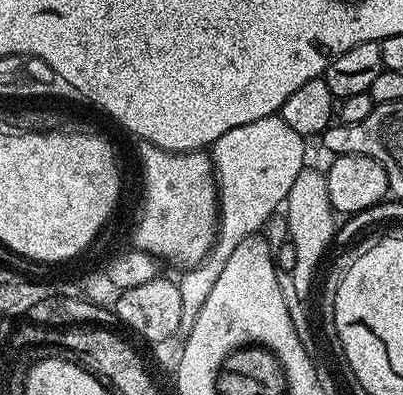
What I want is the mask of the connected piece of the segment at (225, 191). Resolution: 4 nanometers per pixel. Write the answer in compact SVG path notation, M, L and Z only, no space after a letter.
M276 114L257 118L257 122L245 122L245 126L237 126L229 130L229 134L221 134L213 145L213 163L215 179L219 185L219 226L215 234L215 245L200 264L186 269L177 283L181 290L181 329L193 326L201 306L205 306L205 298L209 298L217 278L221 278L221 270L225 270L225 262L229 262L229 254L237 250L245 238L262 233L263 223L284 207L289 190L293 190L293 182L297 182L297 174L305 167L303 155L307 148L305 138L297 134Z

